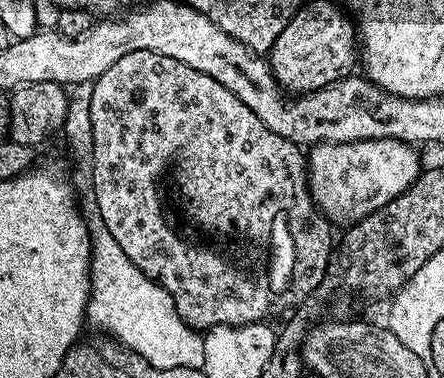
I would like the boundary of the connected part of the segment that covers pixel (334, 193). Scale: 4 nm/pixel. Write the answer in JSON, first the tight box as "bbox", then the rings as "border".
{"bbox":[306,139,420,220],"border":[[[357,139],[349,143],[317,143],[306,156],[311,202],[328,220],[362,217],[393,201],[420,175],[414,146],[400,139]]]}

